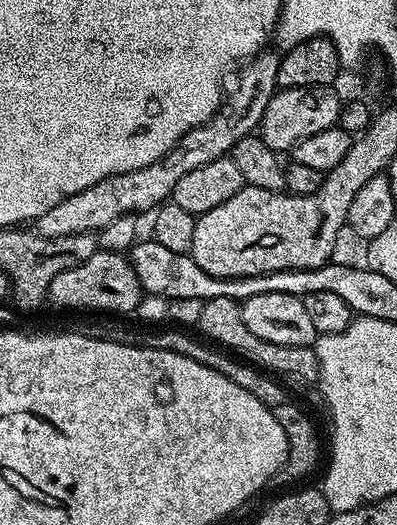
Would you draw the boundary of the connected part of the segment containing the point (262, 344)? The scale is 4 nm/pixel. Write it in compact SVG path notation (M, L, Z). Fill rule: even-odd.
M221 297L205 301L200 312L198 329L205 333L203 336L213 346L243 359L247 364L254 365L261 371L279 375L281 378L289 377L292 381L319 382L320 364L315 348L307 345L279 345L278 343L270 343L266 339L258 339L258 335L254 335L254 331L250 331L250 327L246 327L246 323L242 323L239 301L222 299Z

